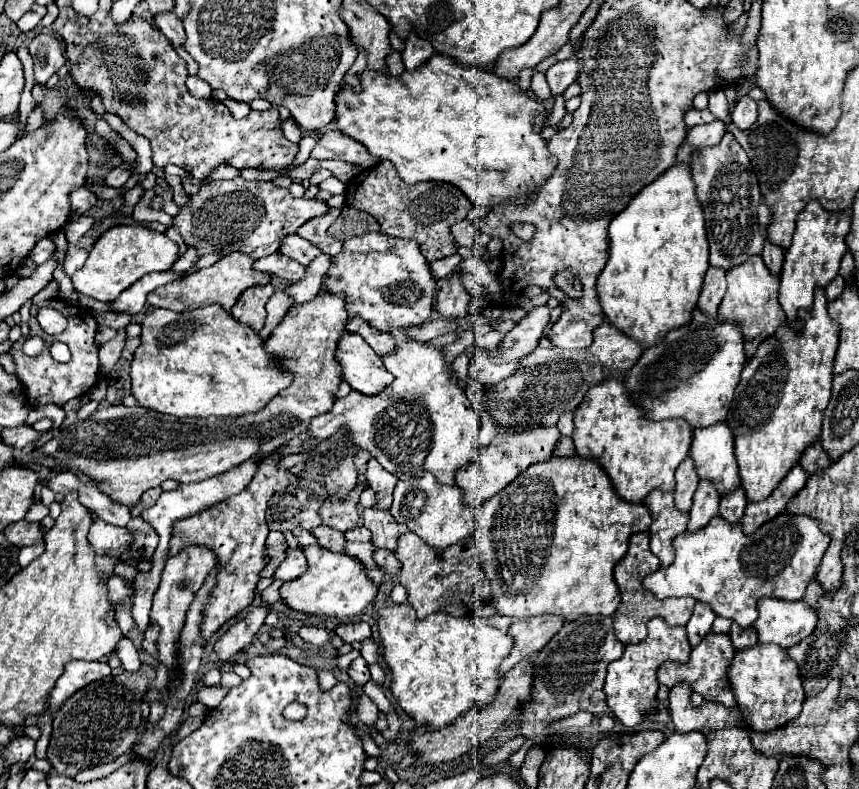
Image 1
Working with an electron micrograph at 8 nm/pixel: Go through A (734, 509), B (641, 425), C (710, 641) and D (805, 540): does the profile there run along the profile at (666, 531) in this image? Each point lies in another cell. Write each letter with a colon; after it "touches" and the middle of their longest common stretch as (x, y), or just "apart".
A: apart
B: touches (655, 490)
C: apart
D: touches (673, 549)

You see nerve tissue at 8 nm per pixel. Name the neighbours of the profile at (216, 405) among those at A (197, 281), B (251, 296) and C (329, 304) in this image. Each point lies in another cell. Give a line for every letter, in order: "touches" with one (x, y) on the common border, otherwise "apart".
A: touches (195, 308)
B: touches (243, 323)
C: touches (274, 395)

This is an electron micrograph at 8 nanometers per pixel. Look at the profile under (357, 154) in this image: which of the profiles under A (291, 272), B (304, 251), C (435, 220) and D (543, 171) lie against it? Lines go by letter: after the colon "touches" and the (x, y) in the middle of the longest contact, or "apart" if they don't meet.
A: apart
B: apart
C: touches (373, 166)
D: touches (361, 143)

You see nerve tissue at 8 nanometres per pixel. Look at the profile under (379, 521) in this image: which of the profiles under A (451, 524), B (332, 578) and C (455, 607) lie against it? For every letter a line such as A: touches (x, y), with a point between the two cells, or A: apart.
A: touches (397, 522)
B: apart
C: touches (397, 540)

